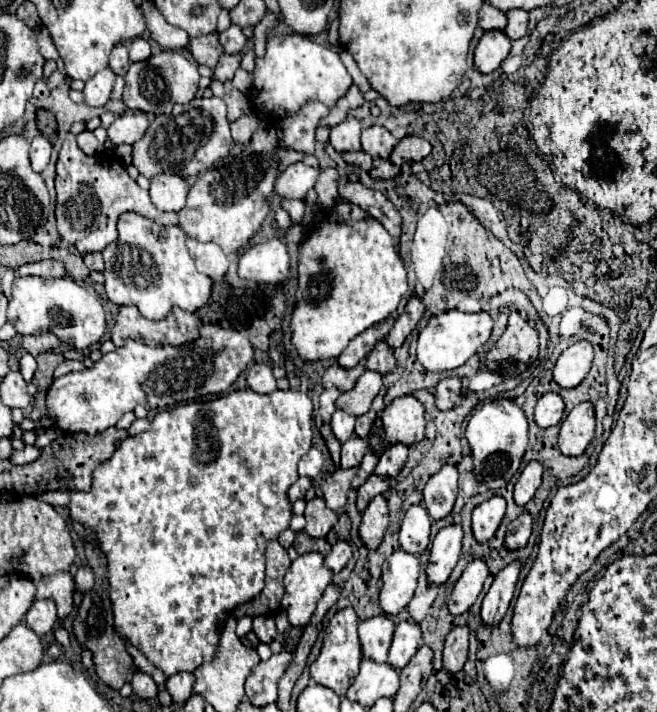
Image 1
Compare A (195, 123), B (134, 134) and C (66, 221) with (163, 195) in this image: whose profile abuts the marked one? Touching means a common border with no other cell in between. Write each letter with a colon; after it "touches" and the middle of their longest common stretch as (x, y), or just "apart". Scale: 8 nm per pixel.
A: touches (168, 173)
B: apart
C: touches (156, 207)

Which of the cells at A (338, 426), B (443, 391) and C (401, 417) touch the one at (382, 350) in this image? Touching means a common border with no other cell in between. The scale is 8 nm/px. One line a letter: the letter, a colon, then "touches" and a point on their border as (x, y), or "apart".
A: apart
B: apart
C: apart

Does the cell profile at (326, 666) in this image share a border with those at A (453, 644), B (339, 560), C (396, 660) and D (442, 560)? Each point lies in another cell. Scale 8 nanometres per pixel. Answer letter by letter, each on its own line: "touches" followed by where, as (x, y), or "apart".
A: apart
B: apart
C: apart
D: apart

